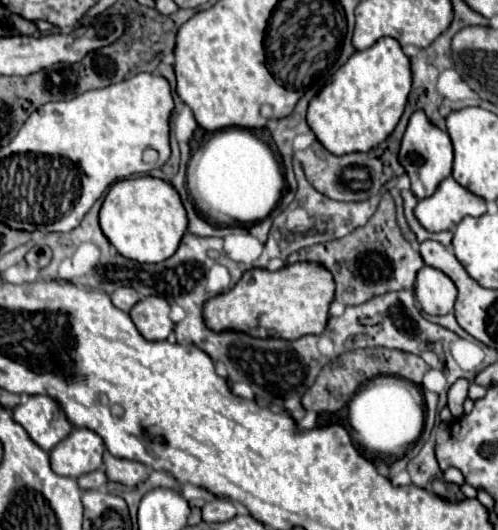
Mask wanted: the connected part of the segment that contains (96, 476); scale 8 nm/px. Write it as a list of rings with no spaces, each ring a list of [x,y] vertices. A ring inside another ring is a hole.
[[[95,470],[95,472],[89,472],[81,478],[77,478],[77,484],[81,490],[99,490],[101,486],[107,484],[107,476],[103,470]]]

